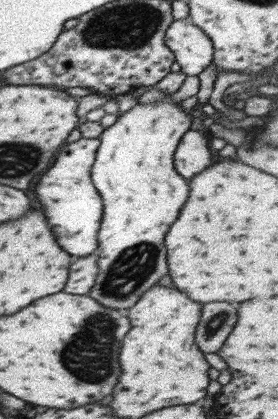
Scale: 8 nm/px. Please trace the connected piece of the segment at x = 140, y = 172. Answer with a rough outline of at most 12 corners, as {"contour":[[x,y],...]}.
{"contour":[[137,103],[98,136],[87,295],[132,307],[166,275],[191,116]]}

